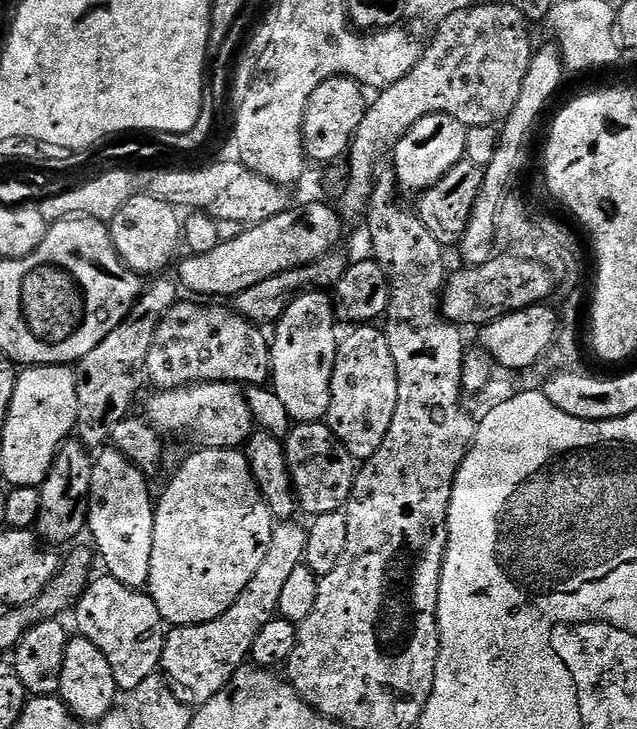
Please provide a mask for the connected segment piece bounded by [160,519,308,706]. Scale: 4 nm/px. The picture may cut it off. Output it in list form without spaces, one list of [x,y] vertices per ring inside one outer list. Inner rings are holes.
[[[295,519],[273,523],[270,534],[270,550],[258,566],[258,574],[248,583],[246,590],[218,618],[201,624],[181,624],[165,635],[160,668],[171,684],[178,699],[189,706],[210,702],[234,678],[239,668],[245,667],[252,655],[258,634],[271,620],[277,619],[282,599],[282,589],[299,564],[304,563],[308,529]]]

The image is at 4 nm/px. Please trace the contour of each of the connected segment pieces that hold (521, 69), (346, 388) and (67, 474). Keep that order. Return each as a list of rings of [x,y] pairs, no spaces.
[[[486,2],[477,8],[467,8],[455,12],[441,20],[432,41],[421,51],[418,62],[404,78],[398,78],[394,86],[383,89],[377,100],[373,99],[368,105],[366,114],[362,118],[362,126],[352,139],[352,146],[348,150],[346,163],[346,183],[344,193],[340,196],[338,211],[341,217],[363,217],[368,211],[368,202],[372,198],[372,185],[376,178],[376,166],[389,150],[395,148],[397,142],[422,118],[430,114],[446,114],[450,118],[458,118],[465,128],[474,126],[499,125],[514,110],[514,102],[518,102],[518,94],[522,94],[522,78],[526,78],[526,70],[532,61],[534,45],[528,37],[529,21],[524,19],[515,3],[492,4]]]
[[[356,326],[348,337],[339,341],[332,375],[330,410],[326,417],[328,428],[346,446],[348,453],[358,462],[368,460],[386,438],[390,422],[394,422],[394,406],[398,406],[398,374],[395,372],[394,357],[383,331],[376,326]]]
[[[76,438],[65,440],[64,445],[56,452],[48,477],[44,479],[43,484],[39,485],[42,510],[35,531],[45,545],[60,546],[56,544],[64,544],[67,540],[74,539],[79,532],[83,533],[87,529],[93,463],[93,453]]]

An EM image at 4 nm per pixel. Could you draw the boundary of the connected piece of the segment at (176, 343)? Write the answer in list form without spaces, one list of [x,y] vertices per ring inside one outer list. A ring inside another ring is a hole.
[[[178,302],[172,309],[166,313],[154,334],[154,340],[150,342],[150,352],[146,354],[146,380],[152,383],[153,389],[165,392],[166,390],[174,390],[175,388],[185,388],[188,384],[207,384],[213,380],[222,380],[225,382],[235,382],[241,386],[264,386],[269,383],[270,369],[272,367],[272,358],[270,355],[270,340],[266,335],[263,336],[261,329],[255,324],[251,324],[249,320],[245,320],[239,312],[228,308],[207,308],[207,303],[196,302],[200,304],[184,304]]]

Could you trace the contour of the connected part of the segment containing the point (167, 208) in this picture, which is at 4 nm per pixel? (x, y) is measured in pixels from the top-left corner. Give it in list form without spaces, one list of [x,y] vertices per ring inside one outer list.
[[[137,194],[130,198],[130,202],[126,202],[126,206],[118,210],[118,214],[114,214],[110,221],[110,231],[116,253],[119,254],[122,263],[130,271],[144,278],[152,278],[163,273],[160,271],[172,259],[177,259],[176,251],[182,248],[181,213],[175,204],[167,204],[151,194]]]

